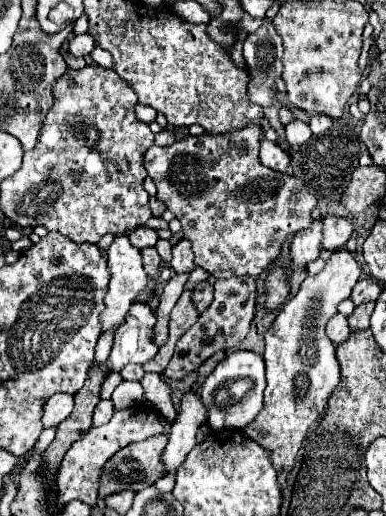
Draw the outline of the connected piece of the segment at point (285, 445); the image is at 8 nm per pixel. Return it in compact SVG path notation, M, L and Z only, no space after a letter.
M349 250L333 252L319 274L307 276L301 282L299 292L285 302L265 334L263 358L267 366L267 388L263 392L263 410L241 432L271 452L275 470L285 468L289 472L293 468L309 428L321 418L331 390L339 384L335 344L327 338L325 324L337 312L339 302L351 296L359 276L361 268Z

